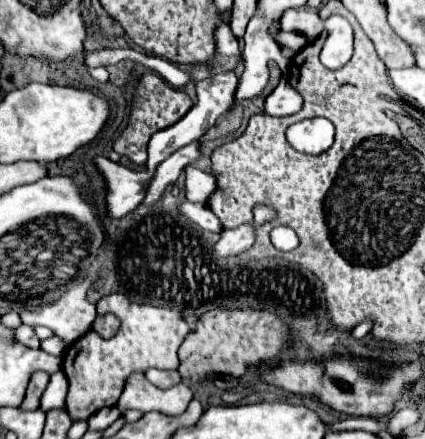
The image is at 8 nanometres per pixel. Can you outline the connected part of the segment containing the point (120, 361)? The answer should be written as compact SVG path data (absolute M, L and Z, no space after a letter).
M110 294L102 298L96 308L100 312L112 312L120 318L118 332L104 340L96 332L88 332L76 342L68 346L64 352L64 374L68 378L68 396L66 396L66 410L70 418L88 420L94 412L106 406L116 406L118 398L124 388L124 380L132 370L148 370L157 368L162 370L176 370L180 360L178 350L184 336L190 332L188 324L184 322L180 310L176 308L160 308L150 304L134 304L126 300L126 296Z

